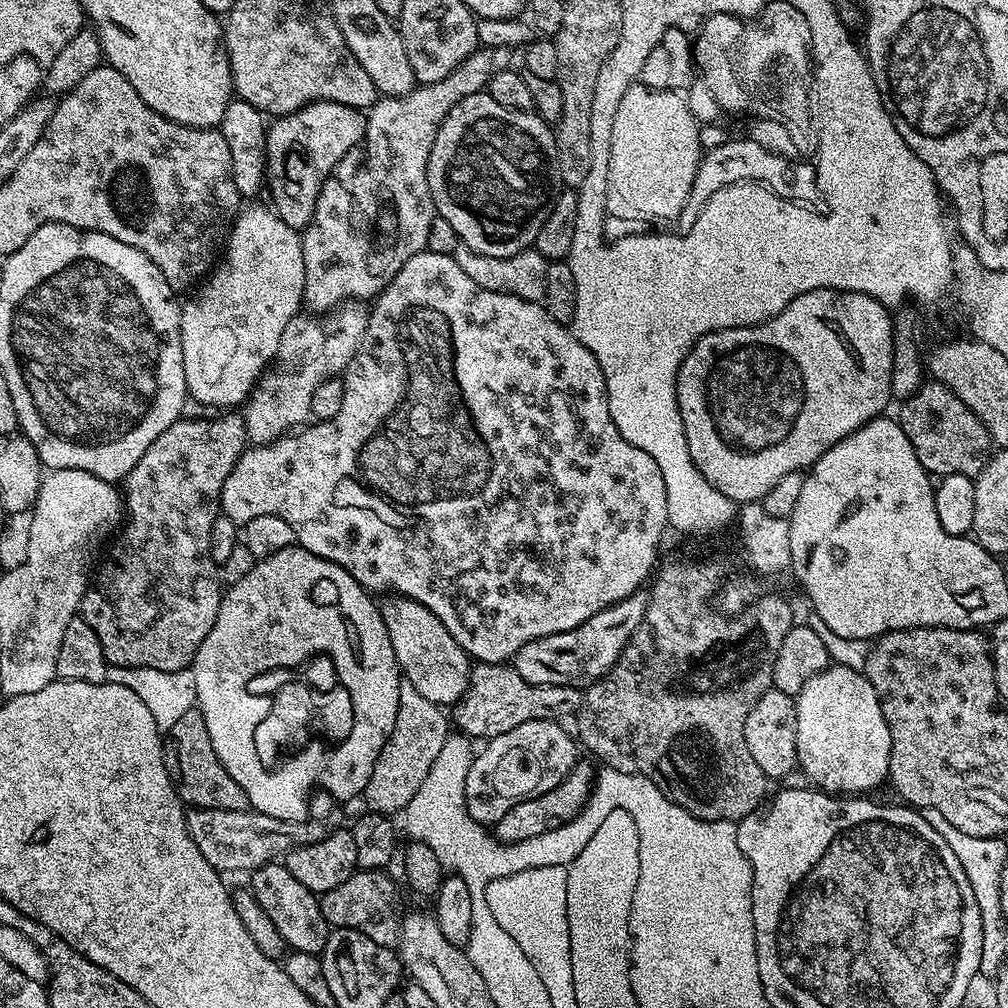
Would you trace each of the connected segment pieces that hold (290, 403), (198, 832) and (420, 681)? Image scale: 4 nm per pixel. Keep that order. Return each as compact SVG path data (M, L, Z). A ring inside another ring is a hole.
M344 300L330 312L290 318L286 330L282 330L278 354L242 408L248 439L253 445L273 444L299 429L312 416L310 398L314 398L314 390L322 382L339 377L354 358L366 334L369 311L363 300Z
M327 797L326 810L318 812L316 805L308 807L309 816L302 820L273 818L249 808L246 811L214 810L213 808L193 808L186 813L187 828L195 845L202 851L206 862L224 874L234 870L253 872L258 868L277 861L298 845L312 845L328 835L337 814L338 802Z
M388 594L379 605L382 622L390 634L390 646L394 646L394 658L403 679L414 686L423 697L439 706L455 706L468 689L473 661L466 650L454 642L454 634L418 602L405 596Z

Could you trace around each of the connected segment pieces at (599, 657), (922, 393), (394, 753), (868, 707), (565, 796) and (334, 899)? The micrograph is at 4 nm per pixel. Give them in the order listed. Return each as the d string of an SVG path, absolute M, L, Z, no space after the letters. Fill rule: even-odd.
M647 591L635 592L622 602L594 614L594 618L582 622L582 626L574 626L574 630L566 630L562 634L550 634L546 638L526 642L526 646L517 650L514 657L516 672L522 674L526 682L546 686L570 686L583 689L596 680L601 680L630 642L634 630L638 630L646 614L648 597Z
M925 382L917 393L899 405L898 423L910 438L910 446L914 446L914 454L918 454L918 462L928 471L929 476L939 478L950 474L962 474L975 478L986 466L988 457L994 451L992 436L986 426L954 394L945 384Z
M439 707L437 712L432 712L432 720L428 720L428 716L416 716L416 724L412 724L412 720L404 720L404 712L398 713L400 728L408 728L408 732L396 732L396 736L390 734L390 738L386 738L386 746L382 746L374 762L370 782L366 782L362 793L363 807L370 812L403 813L410 798L414 798L422 782L426 782L426 774L430 774L430 766L434 766L438 750L442 750L440 736L450 735L450 720L449 717L447 720L443 707Z
M833 663L823 668L795 696L796 702L796 762L817 789L829 794L868 794L871 788L888 780L890 762L890 726L882 714L878 694L864 677L863 671Z
M578 762L566 774L566 778L554 790L546 794L538 794L534 798L526 798L526 802L518 802L494 825L494 835L497 840L505 845L514 846L522 840L539 841L539 836L555 833L557 828L569 824L579 812L589 807L588 799L592 796L592 783L598 780L598 772L595 772L590 765Z
M357 870L341 885L321 893L321 912L329 927L356 929L379 945L393 947L399 935L399 919L394 916L396 888L386 875L382 870Z

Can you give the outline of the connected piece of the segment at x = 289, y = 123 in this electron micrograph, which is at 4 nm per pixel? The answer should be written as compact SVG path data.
M316 100L313 104L302 106L285 116L275 117L268 130L268 174L266 177L267 195L272 195L271 207L286 222L286 226L303 230L314 214L314 206L318 202L318 194L322 186L333 175L332 172L340 164L340 159L359 145L364 138L367 115L359 108L342 106L338 102Z

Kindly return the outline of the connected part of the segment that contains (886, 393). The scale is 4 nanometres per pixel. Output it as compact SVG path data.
M832 288L810 290L806 294L798 294L782 314L770 318L752 328L727 328L706 334L686 354L682 366L676 375L676 401L682 414L686 446L690 446L690 458L700 473L716 487L726 498L743 502L743 500L760 501L766 490L773 488L778 481L786 478L786 474L804 472L812 467L812 463L830 446L837 444L842 438L849 436L864 424L877 419L880 412L893 399L890 386L892 358L892 317L889 309L879 304L874 298L857 292L836 292Z

